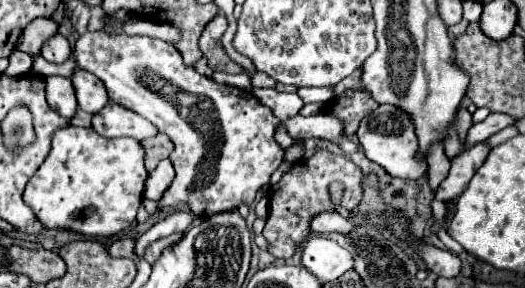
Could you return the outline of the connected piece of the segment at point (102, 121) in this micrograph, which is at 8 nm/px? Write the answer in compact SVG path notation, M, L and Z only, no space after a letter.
M110 102L92 118L92 128L104 138L118 138L118 136L132 136L136 140L144 140L156 136L158 130L146 118L140 118L128 108L116 106Z

